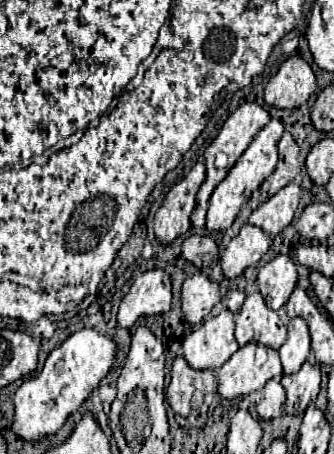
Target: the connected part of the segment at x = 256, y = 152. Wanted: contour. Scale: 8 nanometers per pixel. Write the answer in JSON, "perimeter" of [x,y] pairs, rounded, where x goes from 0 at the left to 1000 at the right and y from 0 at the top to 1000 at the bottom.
{"perimeter":[[[814,260],[796,282],[784,282],[784,291],[772,291],[772,300],[754,308],[749,326],[737,326],[737,335],[713,348],[713,357],[689,370],[683,388],[641,414],[635,432],[629,432],[629,458],[617,471],[617,502],[629,511],[671,511],[677,502],[695,498],[701,480],[713,476],[725,449],[749,436],[749,427],[760,419],[778,414],[778,405],[820,379],[826,357],[832,357],[832,308],[850,295],[850,278],[838,264]]]}

